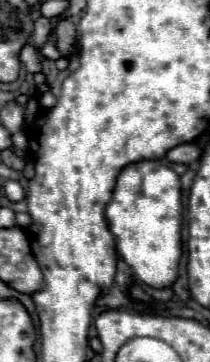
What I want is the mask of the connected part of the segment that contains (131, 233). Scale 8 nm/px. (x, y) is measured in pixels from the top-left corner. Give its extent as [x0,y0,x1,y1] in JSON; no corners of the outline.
[106,160,182,288]

